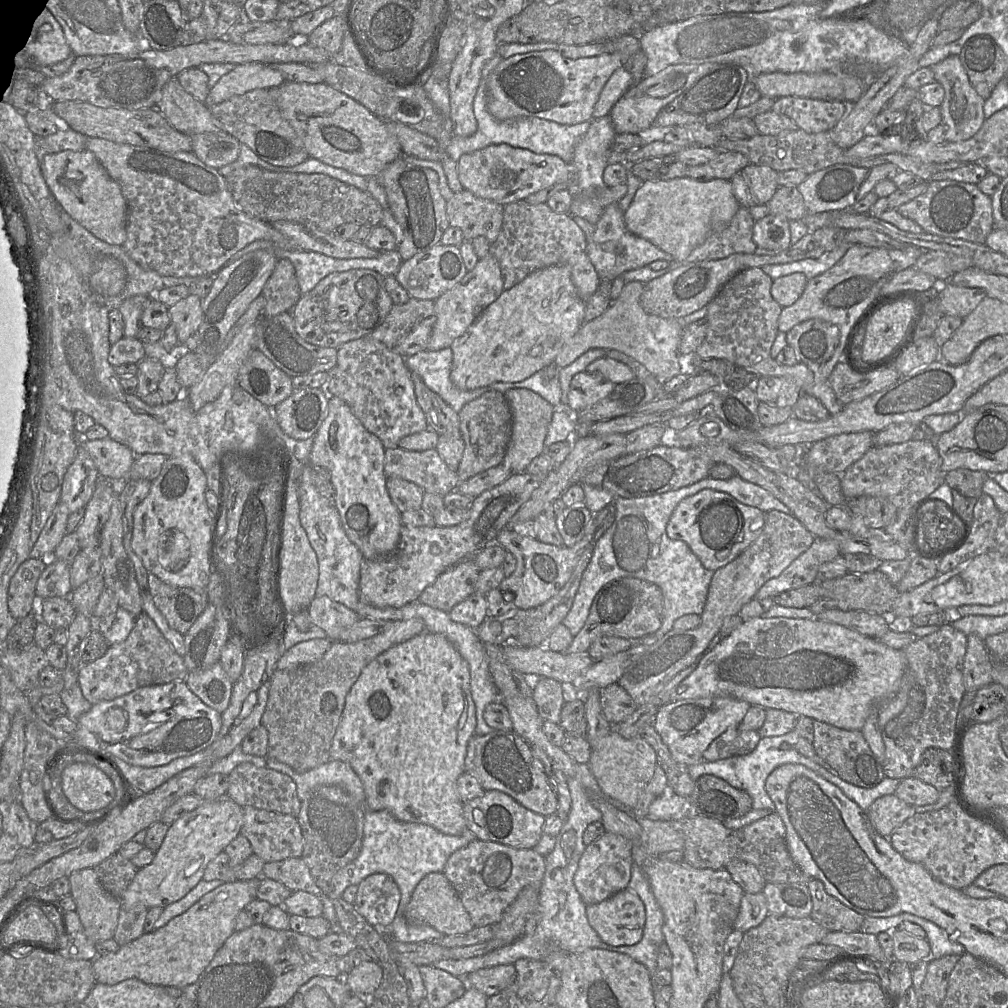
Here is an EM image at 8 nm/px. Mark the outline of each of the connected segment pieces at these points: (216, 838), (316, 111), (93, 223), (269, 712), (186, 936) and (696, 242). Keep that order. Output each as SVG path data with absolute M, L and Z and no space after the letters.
M227 796L206 800L195 810L178 818L169 825L153 861L138 870L119 899L121 907L132 909L136 905L145 905L148 908L164 908L183 898L202 880L208 863L240 834L243 822L243 808Z
M285 81L279 88L280 111L302 140L310 157L368 178L376 176L403 154L387 121L329 85Z
M85 149L47 154L41 170L55 199L74 220L108 244L124 244L127 238L126 200L120 185L110 177L93 152Z
M419 618L394 621L387 631L355 643L332 642L330 649L316 662L275 670L265 711L261 719L268 731L267 756L305 773L327 763L332 739L339 725L346 696L362 670L391 647L406 642L425 631Z
M261 877L224 882L163 927L144 933L121 946L117 952L99 954L92 961L96 983L115 985L135 978L146 984L179 989L195 983L217 951L235 931L234 922L237 915L249 902L257 899Z
M691 177L650 180L642 183L629 208L624 212L627 229L644 238L679 262L702 244L709 233L727 224L740 205L729 180L699 181Z

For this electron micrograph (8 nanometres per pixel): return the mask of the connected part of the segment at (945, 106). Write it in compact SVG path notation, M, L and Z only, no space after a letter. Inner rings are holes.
M958 55L947 57L932 65L935 81L944 89L944 99L939 106L942 122L946 126L946 142L964 141L974 136L981 128L985 117L983 112L984 99L972 87Z

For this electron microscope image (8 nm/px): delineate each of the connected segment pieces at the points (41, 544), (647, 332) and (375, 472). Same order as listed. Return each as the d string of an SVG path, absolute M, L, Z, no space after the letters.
M58 503L34 544L32 557L48 559L53 556L55 549L67 534L69 515L66 508L62 508Z
M628 282L620 296L609 308L594 320L583 323L578 332L563 347L554 364L560 369L573 363L590 349L604 348L618 350L643 364L655 377L667 381L681 373L678 345L683 329L682 320L662 318L645 312L641 305L641 295L645 284Z
M329 396L328 414L314 436L308 463L314 468L324 467L330 471L343 529L367 560L382 560L392 554L399 544L403 527L402 512L393 503L386 487L385 451L382 441L363 426L342 399Z

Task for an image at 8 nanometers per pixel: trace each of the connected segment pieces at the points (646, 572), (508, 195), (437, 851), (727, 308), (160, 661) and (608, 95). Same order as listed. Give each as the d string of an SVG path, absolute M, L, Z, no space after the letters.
M736 474L727 480L707 477L678 490L640 498L614 497L613 493L603 488L588 484L582 486L585 491L586 507L593 514L611 503L616 508L616 514L613 524L595 545L573 605L562 623L568 627L573 636L577 635L589 616L594 598L607 583L624 577L645 580L656 584L663 593L663 621L654 635L634 639L634 645L650 645L656 641L655 637L660 638L668 633L673 628L676 619L687 614L701 615L704 610L714 571L706 569L685 542L672 540L666 533L667 523L674 509L683 499L701 490L712 489L728 493L740 503L756 507L766 513L771 510L778 510L792 515L791 509L772 493Z
M495 144L463 154L457 162L457 173L463 189L506 206L525 200L540 190L566 182L571 178L573 167L557 155L535 153L509 144Z
M386 810L366 811L361 852L334 875L332 883L335 895L342 897L348 886L359 886L369 875L387 874L396 882L401 893L396 917L390 925L392 938L404 943L434 941L443 934L429 925L411 925L407 922L404 911L418 883L430 873L443 873L448 858L469 843L463 835L446 835L426 824L403 822Z
M749 268L736 274L729 280L707 305L707 332L703 342L696 349L696 354L700 359L720 358L726 359L732 363L742 366L762 376L784 376L792 377L801 388L801 394L807 393L817 398L832 414L837 414L843 409L843 405L838 401L832 387L828 381L818 381L812 370L804 363L798 363L793 366L786 366L777 363L771 357L771 348L775 341L778 331L778 320L782 311L782 307L771 296L771 285L773 280L765 274L761 268Z
M142 612L124 641L111 645L101 658L82 665L78 671L78 684L84 698L93 705L113 700L143 686L185 681L187 675L184 657L175 652L154 621Z
M625 67L617 69L600 94L594 107L593 118L609 115L613 106L633 85L630 72Z

